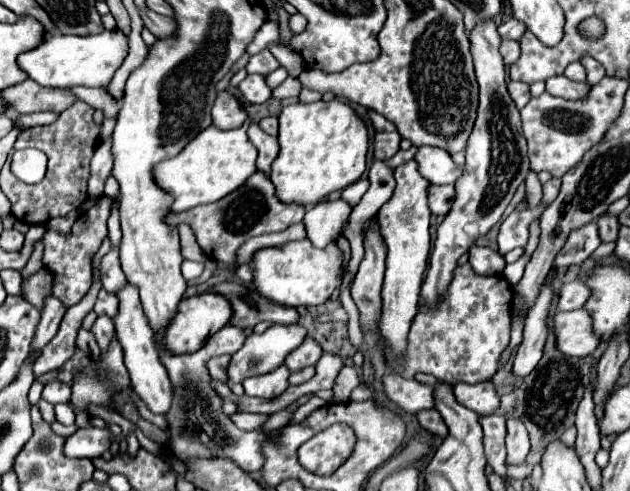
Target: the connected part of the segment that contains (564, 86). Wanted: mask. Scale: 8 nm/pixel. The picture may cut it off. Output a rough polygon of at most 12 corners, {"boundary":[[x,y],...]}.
{"boundary":[[567,76],[547,80],[551,96],[583,100],[591,86]]}

